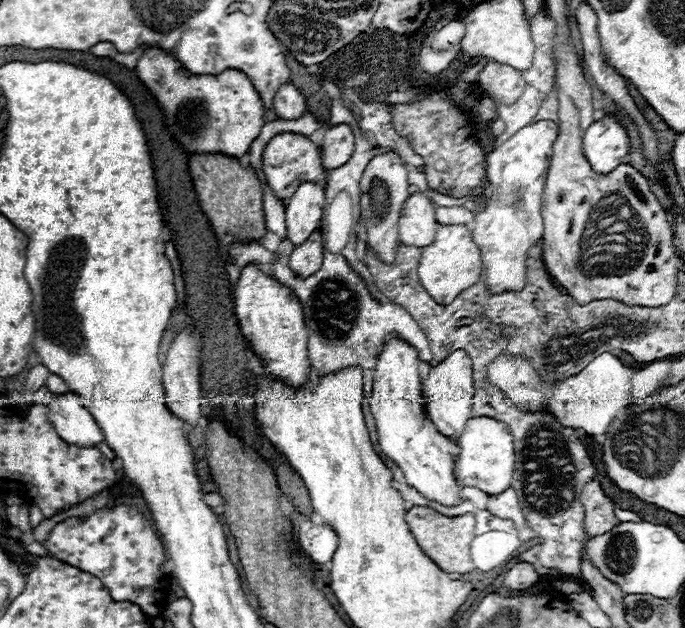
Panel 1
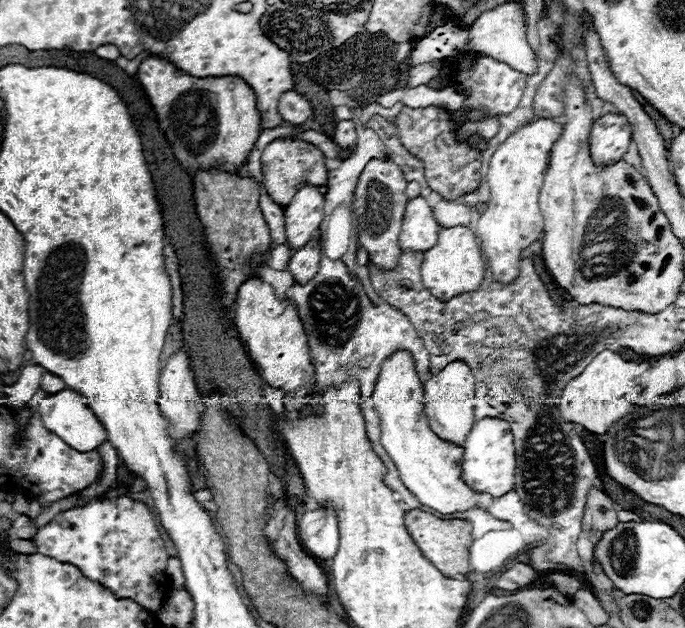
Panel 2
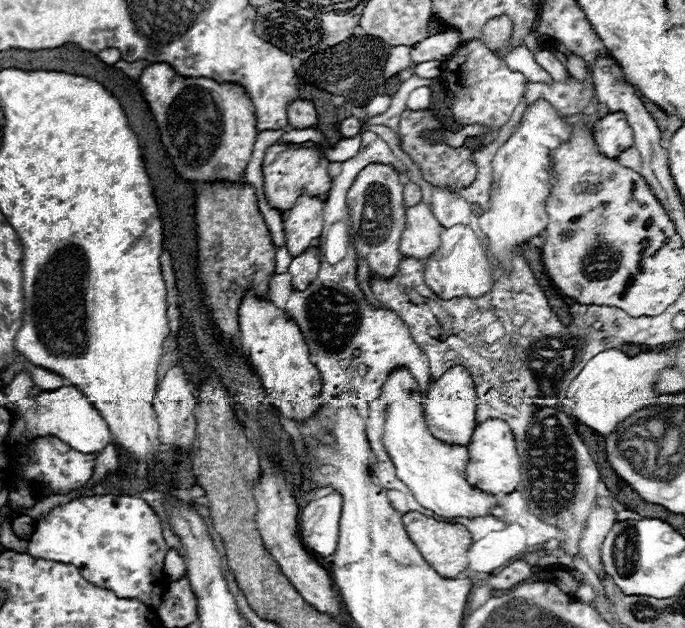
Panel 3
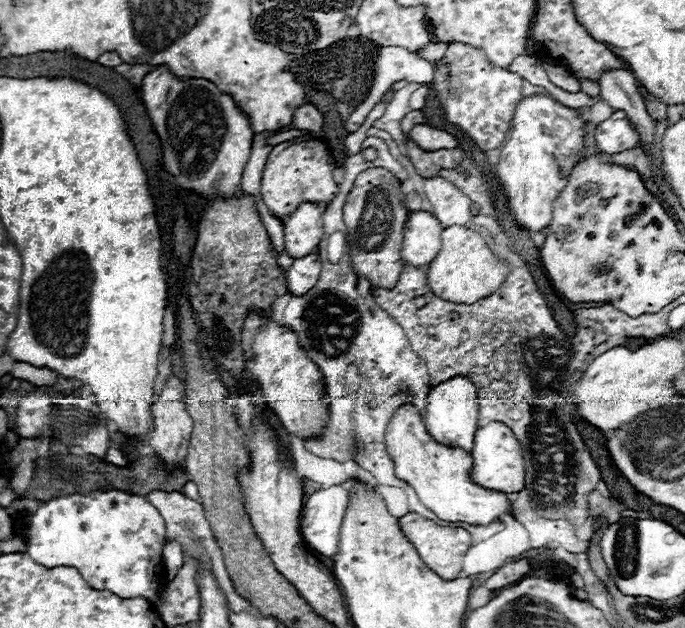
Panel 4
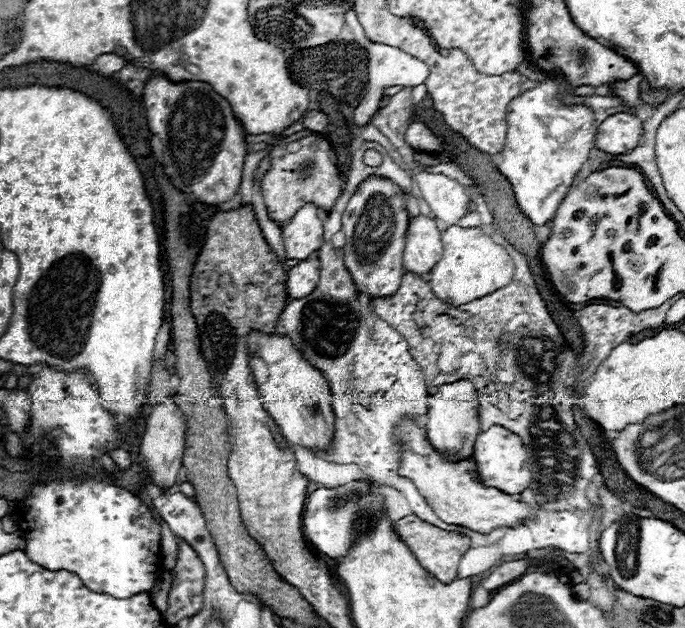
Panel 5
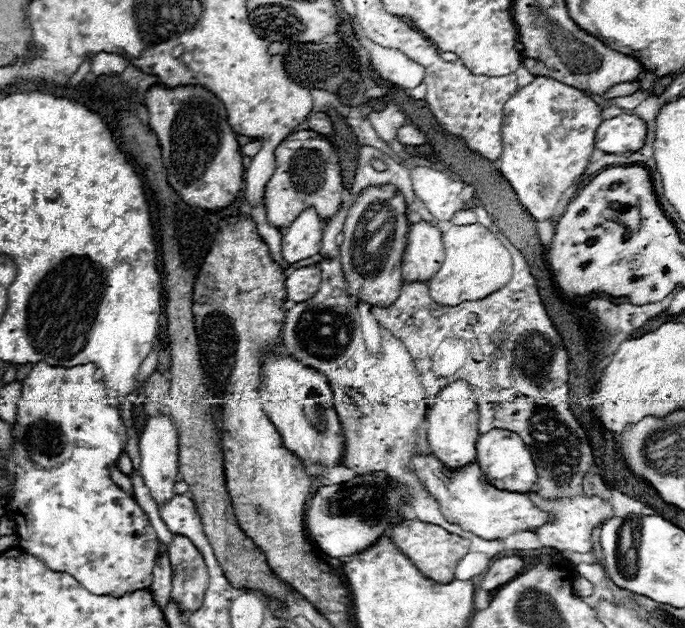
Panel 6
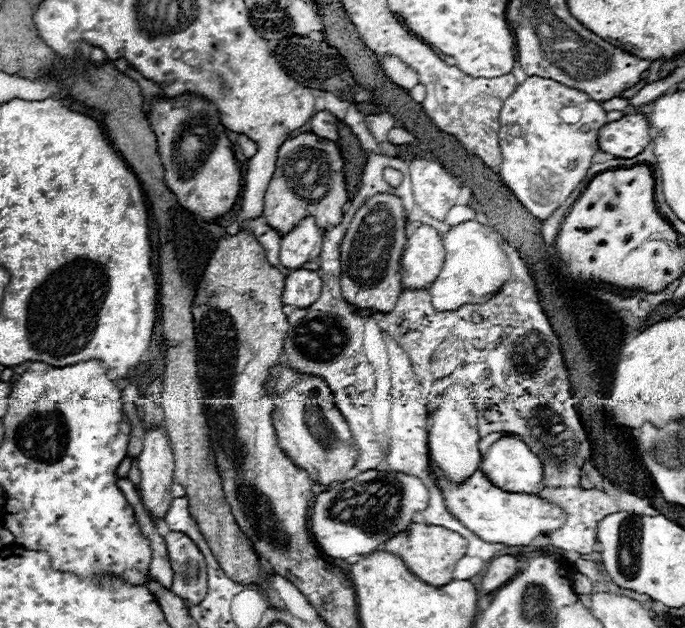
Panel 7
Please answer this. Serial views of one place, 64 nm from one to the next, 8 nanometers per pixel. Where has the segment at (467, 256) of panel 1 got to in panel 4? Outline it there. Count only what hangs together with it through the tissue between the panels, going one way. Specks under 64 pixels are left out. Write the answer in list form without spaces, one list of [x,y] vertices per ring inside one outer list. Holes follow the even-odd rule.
[[[450,226],[442,232],[442,250],[430,262],[426,280],[436,296],[456,304],[472,304],[482,296],[490,296],[492,292],[496,292],[504,284],[508,274],[510,264],[490,250],[482,234],[466,226]]]

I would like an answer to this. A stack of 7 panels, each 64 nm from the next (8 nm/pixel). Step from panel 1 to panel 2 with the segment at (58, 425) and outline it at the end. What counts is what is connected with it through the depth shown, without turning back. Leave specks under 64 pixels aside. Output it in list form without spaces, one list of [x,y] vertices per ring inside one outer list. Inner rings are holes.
[[[62,390],[62,392],[52,394],[50,398],[36,404],[32,408],[32,414],[40,414],[44,428],[54,432],[56,436],[60,436],[70,448],[74,448],[78,452],[92,452],[92,450],[96,450],[98,446],[102,446],[108,440],[108,432],[102,426],[102,422],[86,406],[86,402],[72,390]]]

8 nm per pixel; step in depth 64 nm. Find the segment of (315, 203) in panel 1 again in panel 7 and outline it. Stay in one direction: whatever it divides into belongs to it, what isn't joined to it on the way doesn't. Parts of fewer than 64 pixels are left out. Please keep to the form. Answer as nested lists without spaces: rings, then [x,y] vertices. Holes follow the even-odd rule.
[[[314,218],[302,220],[290,234],[282,236],[280,242],[280,264],[288,270],[298,270],[306,262],[314,262],[322,250],[324,232],[316,226]]]

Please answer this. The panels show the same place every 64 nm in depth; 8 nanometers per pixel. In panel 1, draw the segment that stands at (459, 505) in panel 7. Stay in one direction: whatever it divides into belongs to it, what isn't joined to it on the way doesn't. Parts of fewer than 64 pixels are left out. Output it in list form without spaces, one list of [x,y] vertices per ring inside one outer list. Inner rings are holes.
[[[390,338],[386,342],[386,348],[382,350],[382,356],[376,364],[370,396],[370,412],[376,420],[378,444],[382,452],[398,464],[406,482],[424,498],[444,506],[456,506],[466,500],[462,494],[464,486],[460,486],[454,476],[454,462],[460,456],[460,446],[454,440],[442,436],[434,424],[430,424],[430,418],[424,412],[418,366],[418,352],[414,352],[410,344],[398,338]]]

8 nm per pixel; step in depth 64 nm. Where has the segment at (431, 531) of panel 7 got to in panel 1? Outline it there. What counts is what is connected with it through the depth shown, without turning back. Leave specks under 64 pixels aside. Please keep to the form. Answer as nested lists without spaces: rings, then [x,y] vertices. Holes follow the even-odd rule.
[[[412,508],[406,512],[406,524],[410,532],[414,534],[418,546],[424,550],[428,558],[432,558],[444,572],[448,574],[468,574],[474,570],[474,564],[470,560],[470,542],[474,538],[474,516],[464,514],[464,516],[442,516],[432,508]]]

